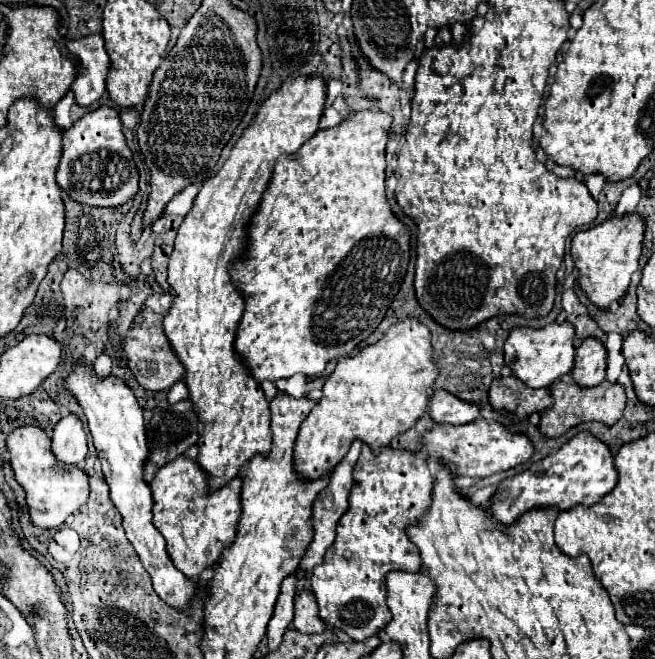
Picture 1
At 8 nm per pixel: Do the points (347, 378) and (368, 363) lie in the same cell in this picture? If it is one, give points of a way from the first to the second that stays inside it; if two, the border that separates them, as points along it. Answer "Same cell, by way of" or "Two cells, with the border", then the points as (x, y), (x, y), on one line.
Same cell, by way of (358, 374)

